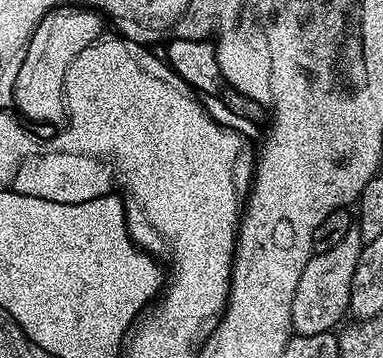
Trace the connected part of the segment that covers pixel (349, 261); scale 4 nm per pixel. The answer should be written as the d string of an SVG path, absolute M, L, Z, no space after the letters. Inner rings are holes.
M353 225L346 237L334 245L334 249L315 252L308 260L306 269L302 269L302 277L298 277L298 289L294 289L292 329L295 334L332 331L335 323L349 314L350 281L354 281L354 269L358 269L358 257L364 245L359 229Z

